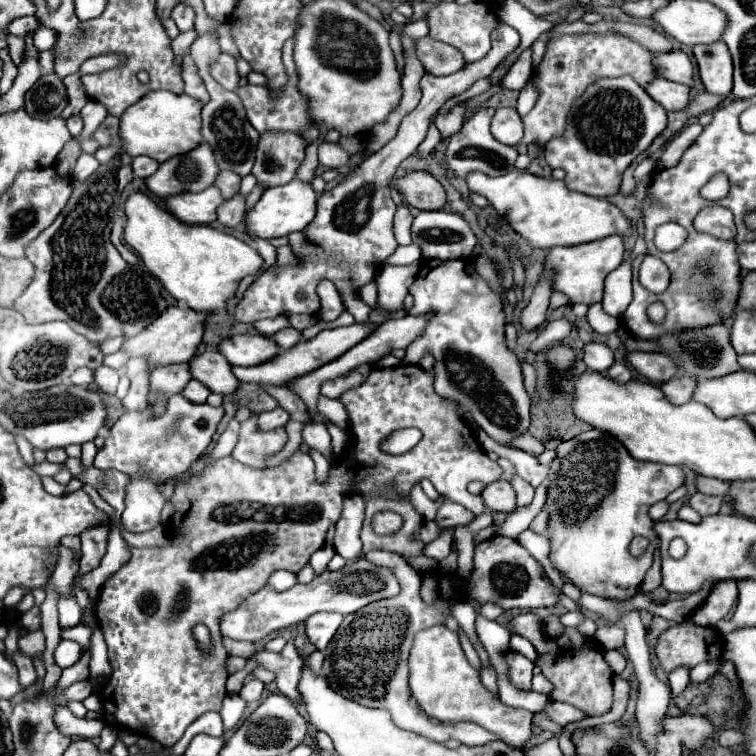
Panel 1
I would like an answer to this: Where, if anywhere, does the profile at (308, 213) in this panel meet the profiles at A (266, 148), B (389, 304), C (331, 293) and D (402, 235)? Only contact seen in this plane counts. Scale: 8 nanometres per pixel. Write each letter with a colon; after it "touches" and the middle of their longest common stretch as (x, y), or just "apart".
A: touches (280, 185)
B: apart
C: apart
D: apart

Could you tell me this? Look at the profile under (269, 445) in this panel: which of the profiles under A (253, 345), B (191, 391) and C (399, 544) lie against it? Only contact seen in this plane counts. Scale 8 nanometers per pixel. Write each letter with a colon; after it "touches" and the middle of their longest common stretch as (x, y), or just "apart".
A: apart
B: apart
C: touches (246, 464)

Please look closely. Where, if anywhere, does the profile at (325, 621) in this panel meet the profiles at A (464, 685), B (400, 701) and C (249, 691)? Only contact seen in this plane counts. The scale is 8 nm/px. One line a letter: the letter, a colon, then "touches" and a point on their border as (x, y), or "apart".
A: apart
B: touches (334, 634)
C: apart

